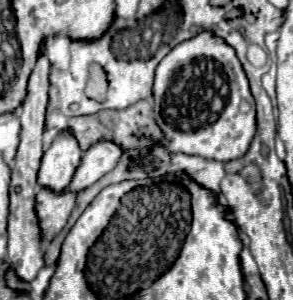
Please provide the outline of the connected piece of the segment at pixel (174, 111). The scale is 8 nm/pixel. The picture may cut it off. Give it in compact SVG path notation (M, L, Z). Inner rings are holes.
M199 32L197 36L177 44L157 66L153 84L153 102L161 102L161 128L165 132L165 146L169 152L195 154L207 160L229 162L243 158L257 130L255 100L249 90L249 80L235 54L235 50L213 32ZM171 122L171 130L165 126Z

